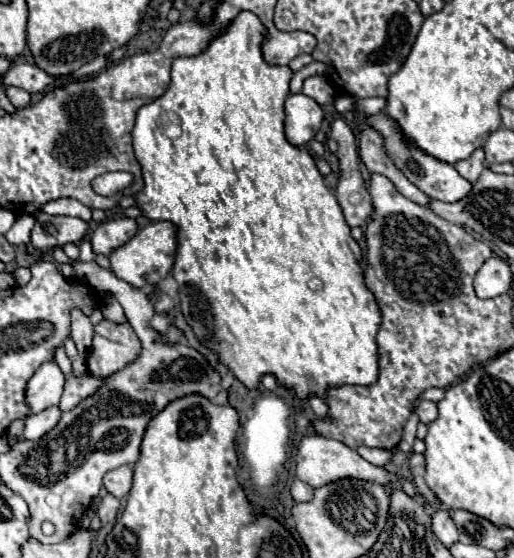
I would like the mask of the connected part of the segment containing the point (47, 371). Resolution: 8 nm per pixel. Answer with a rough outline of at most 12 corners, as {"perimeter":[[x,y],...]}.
{"perimeter":[[43,363],[25,387],[27,415],[59,405],[65,377]]}

